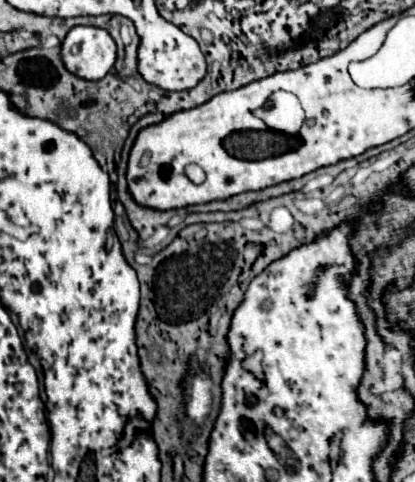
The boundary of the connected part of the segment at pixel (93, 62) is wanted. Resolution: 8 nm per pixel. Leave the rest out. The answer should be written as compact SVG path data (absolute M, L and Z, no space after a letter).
M74 26L62 42L62 60L72 74L100 80L116 62L116 42L104 28Z

